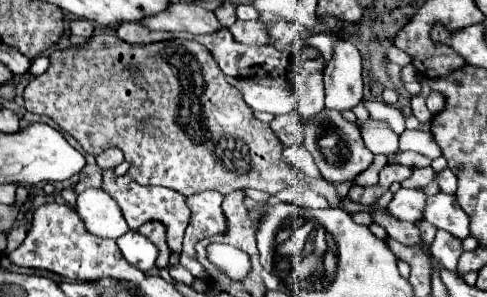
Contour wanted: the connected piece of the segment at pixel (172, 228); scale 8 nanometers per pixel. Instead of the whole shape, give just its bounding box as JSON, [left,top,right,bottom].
[102,168,190,254]

